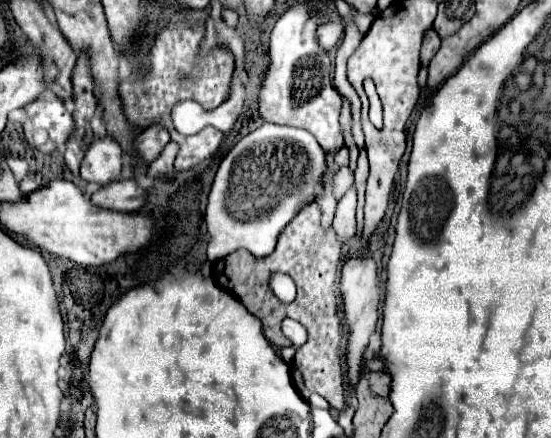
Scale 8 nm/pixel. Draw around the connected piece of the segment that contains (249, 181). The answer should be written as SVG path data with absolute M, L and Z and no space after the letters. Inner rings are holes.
M263 123L259 129L255 129L253 133L249 133L247 137L243 137L227 155L225 159L221 161L219 169L217 169L217 175L215 175L215 181L213 181L213 187L211 187L211 193L209 193L209 203L207 203L207 211L205 211L205 223L207 223L207 229L209 229L209 245L207 245L207 259L213 263L237 249L247 249L251 255L255 255L257 259L261 257L267 257L273 253L275 249L275 243L277 243L277 237L279 233L285 229L285 225L315 197L315 185L319 183L321 175L325 171L325 153L323 149L319 147L317 139L309 133L309 131L303 131L303 129L295 129L295 127L283 127L283 125L273 125L273 123Z

